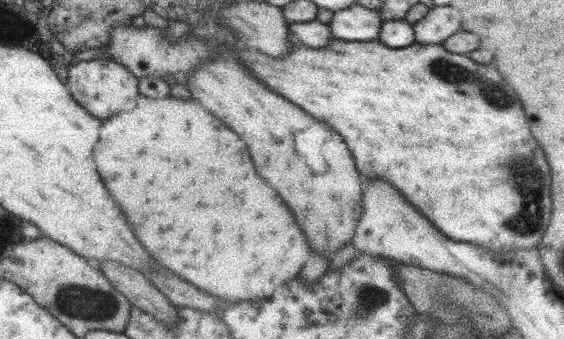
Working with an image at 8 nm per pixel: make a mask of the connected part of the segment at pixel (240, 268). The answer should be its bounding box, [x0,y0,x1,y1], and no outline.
[93,95,309,300]

